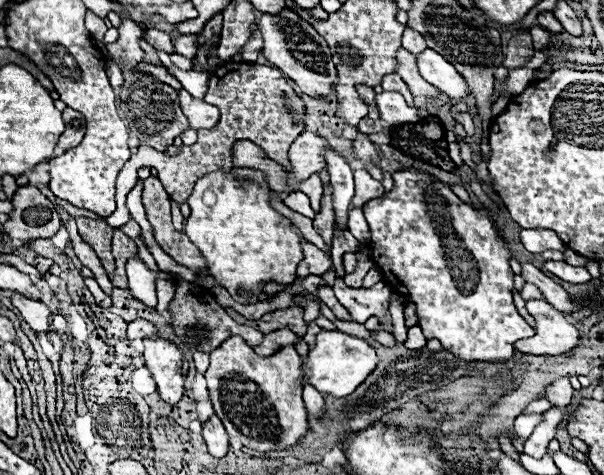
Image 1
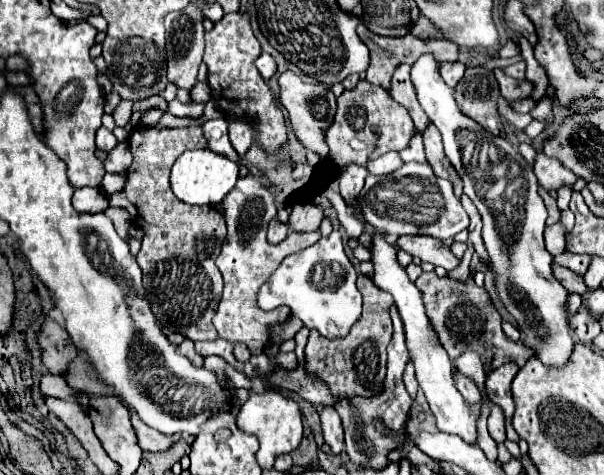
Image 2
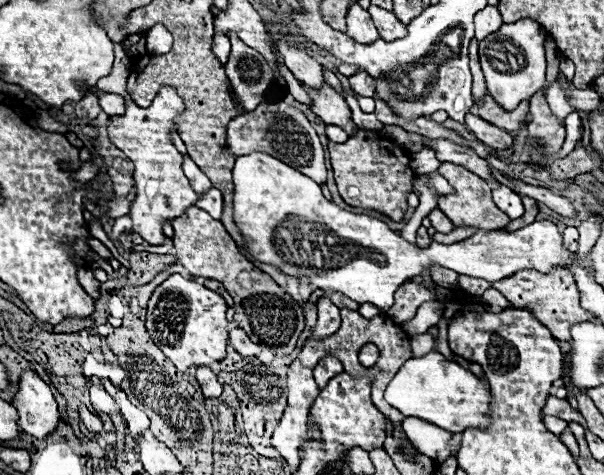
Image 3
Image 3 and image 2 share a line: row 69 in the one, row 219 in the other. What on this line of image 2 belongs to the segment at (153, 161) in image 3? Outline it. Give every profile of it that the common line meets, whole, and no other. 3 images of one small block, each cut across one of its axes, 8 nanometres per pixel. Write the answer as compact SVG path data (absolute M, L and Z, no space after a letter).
M106 208L104 214L114 222L114 228L118 234L126 234L130 226L130 214L124 208Z

